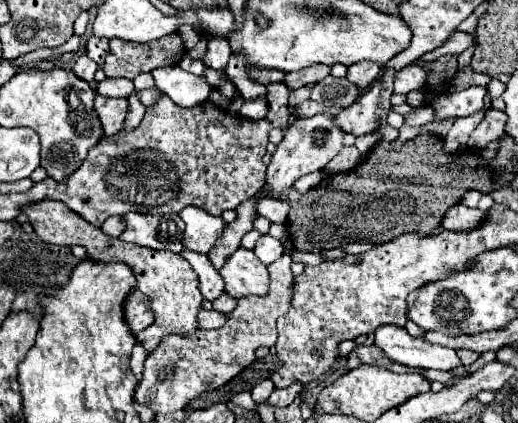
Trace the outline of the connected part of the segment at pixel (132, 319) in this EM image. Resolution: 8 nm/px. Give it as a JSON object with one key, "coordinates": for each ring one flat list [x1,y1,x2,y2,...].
{"coordinates":[[135,290,125,302,125,318,127,318,127,324,131,326,133,332,139,332,139,330,151,326,155,316,151,314,149,298]]}

